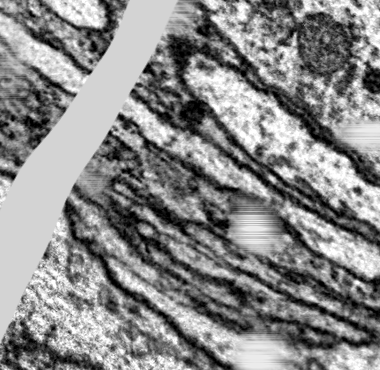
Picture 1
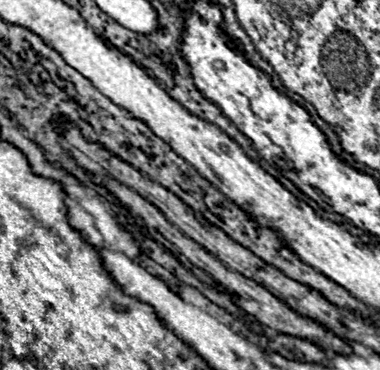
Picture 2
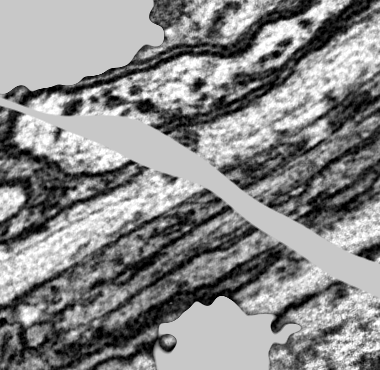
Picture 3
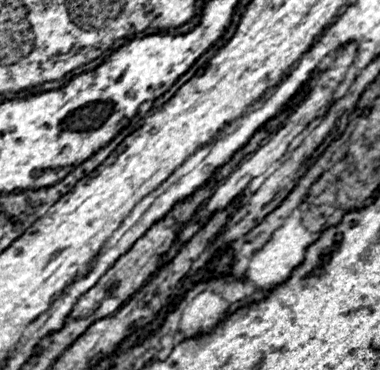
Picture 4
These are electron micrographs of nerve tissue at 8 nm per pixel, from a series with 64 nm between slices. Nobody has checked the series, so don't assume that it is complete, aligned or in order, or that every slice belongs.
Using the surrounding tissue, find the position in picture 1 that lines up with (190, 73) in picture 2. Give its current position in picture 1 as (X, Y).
(171, 76)

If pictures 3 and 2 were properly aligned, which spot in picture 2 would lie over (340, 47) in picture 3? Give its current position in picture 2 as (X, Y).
(367, 255)

